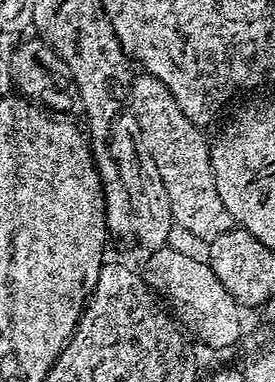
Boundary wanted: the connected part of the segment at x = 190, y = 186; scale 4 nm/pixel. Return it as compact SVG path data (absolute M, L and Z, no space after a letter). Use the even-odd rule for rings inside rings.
M139 72L133 78L130 86L130 96L128 98L129 112L133 113L136 123L140 123L140 131L144 135L144 143L148 143L148 151L152 151L152 163L156 163L156 171L160 171L160 179L164 179L164 188L168 190L168 203L172 203L172 215L174 216L175 226L179 230L183 229L186 233L191 233L196 240L202 243L209 243L212 239L216 239L220 235L224 235L224 231L235 228L236 222L234 216L228 211L228 207L224 207L224 202L220 200L220 191L216 191L216 175L212 171L212 159L210 158L211 142L206 141L206 137L199 126L192 123L192 119L188 119L188 115L184 115L184 111L180 111L180 103L176 103L176 99L172 99L172 91L168 91L168 87L164 87L164 83L160 83L160 79L156 79L150 73Z

